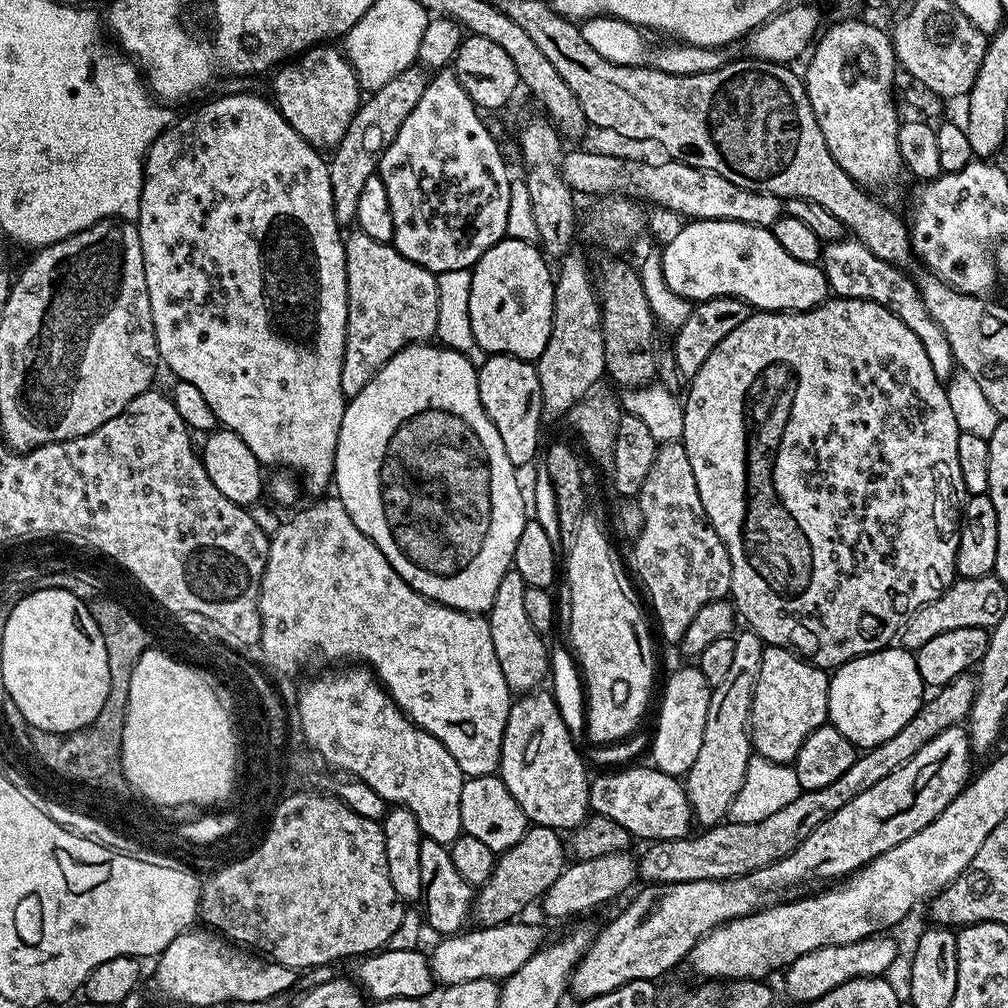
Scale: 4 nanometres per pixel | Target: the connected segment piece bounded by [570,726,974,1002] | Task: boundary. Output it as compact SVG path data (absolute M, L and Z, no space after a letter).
M963 727L942 730L942 734L930 738L930 742L926 742L926 746L922 746L922 750L918 750L918 754L910 758L910 762L894 770L894 774L882 778L882 782L874 782L870 790L862 790L862 794L846 802L842 810L830 814L830 818L826 818L826 822L822 822L822 826L812 831L810 838L806 838L806 842L802 842L786 858L762 870L754 870L754 874L746 874L733 880L699 880L681 884L644 886L644 889L625 906L624 912L618 913L589 943L584 957L572 971L571 995L576 995L577 1001L583 1002L590 998L598 998L602 994L610 994L610 990L618 990L618 986L626 986L626 982L659 981L659 976L666 975L675 964L683 965L690 950L694 950L697 942L706 934L710 934L710 930L777 903L781 897L788 894L783 892L788 892L791 888L800 888L803 884L820 884L823 880L832 882L837 878L848 878L859 872L865 864L886 854L886 850L894 850L898 842L906 842L910 834L918 834L923 828L930 826L930 822L934 822L934 818L938 818L938 814L942 814L942 810L950 806L950 802L968 783L974 772L972 759L972 744Z

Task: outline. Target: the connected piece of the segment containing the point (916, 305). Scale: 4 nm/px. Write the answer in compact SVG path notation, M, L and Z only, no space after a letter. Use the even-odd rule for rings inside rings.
M855 238L825 243L822 248L822 267L824 276L828 279L829 289L836 296L878 302L878 306L890 310L890 314L906 322L906 326L910 326L910 330L918 334L918 342L926 346L926 354L930 358L930 366L934 366L934 374L938 374L938 378L945 382L952 379L954 361L950 342L946 340L946 334L942 332L938 322L934 322L926 310L917 281L911 280L904 273L907 271L903 267L887 264L882 258L875 256L862 241Z

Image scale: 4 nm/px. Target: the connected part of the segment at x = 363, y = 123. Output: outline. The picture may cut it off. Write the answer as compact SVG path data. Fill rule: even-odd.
M413 66L402 70L398 78L386 82L386 86L371 93L361 103L342 142L336 145L331 153L328 160L328 173L330 174L330 190L334 198L334 218L342 226L355 225L358 201L361 198L362 189L366 186L366 178L377 175L384 152L390 146L390 142L398 138L398 130L402 130L402 122L410 118L414 106L422 102L422 94L426 90L429 79L429 73L424 73L420 66Z

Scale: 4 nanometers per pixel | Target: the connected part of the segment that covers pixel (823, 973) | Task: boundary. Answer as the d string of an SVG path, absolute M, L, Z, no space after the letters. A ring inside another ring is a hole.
M888 934L867 936L853 944L822 946L818 950L810 950L810 954L802 954L802 958L795 960L783 973L784 988L789 998L808 1006L812 1001L822 998L822 994L830 994L830 990L854 978L883 977L887 973L884 971L896 960L896 944L890 937Z

